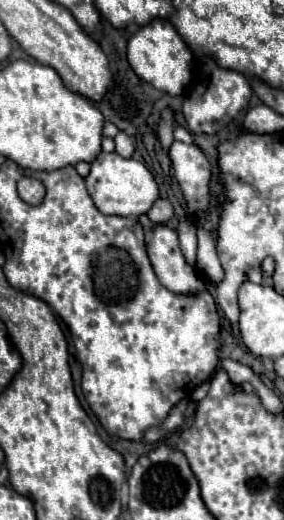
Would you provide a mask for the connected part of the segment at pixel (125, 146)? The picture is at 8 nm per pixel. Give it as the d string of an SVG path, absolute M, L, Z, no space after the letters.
M119 131L119 133L115 135L115 151L117 151L121 157L131 157L131 155L133 155L133 143L131 143L131 139L129 139L123 131Z

